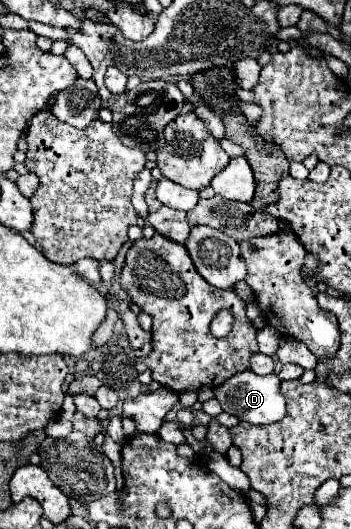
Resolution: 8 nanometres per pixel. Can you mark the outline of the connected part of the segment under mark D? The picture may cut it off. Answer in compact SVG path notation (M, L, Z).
M244 371L228 379L224 385L214 389L214 395L218 403L222 405L222 411L236 415L240 421L252 423L252 425L270 425L280 421L286 415L286 401L280 393L280 379L278 375L256 375L252 371Z

